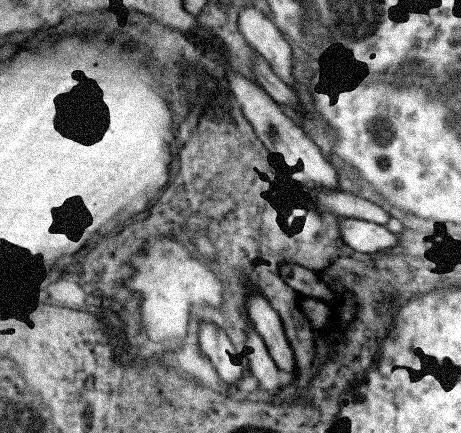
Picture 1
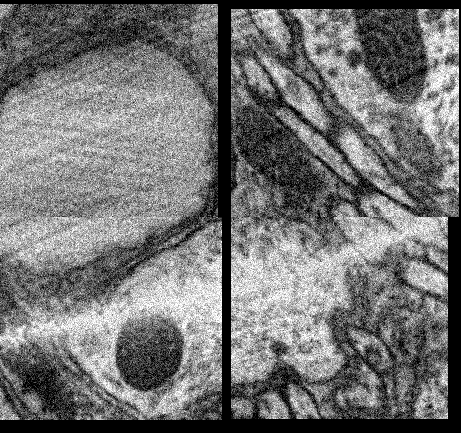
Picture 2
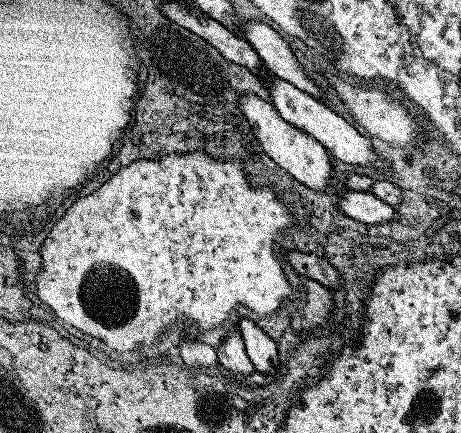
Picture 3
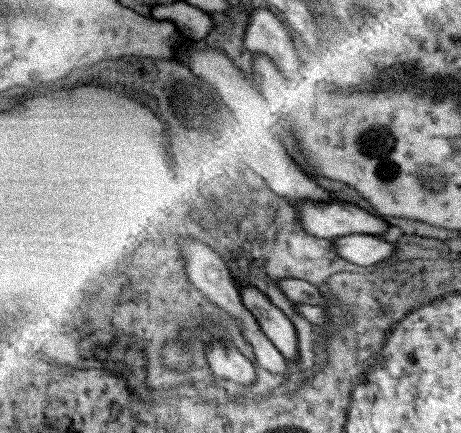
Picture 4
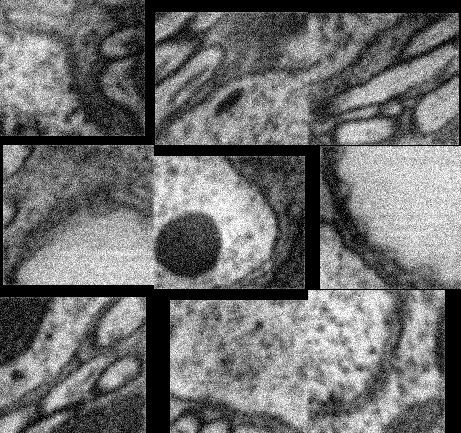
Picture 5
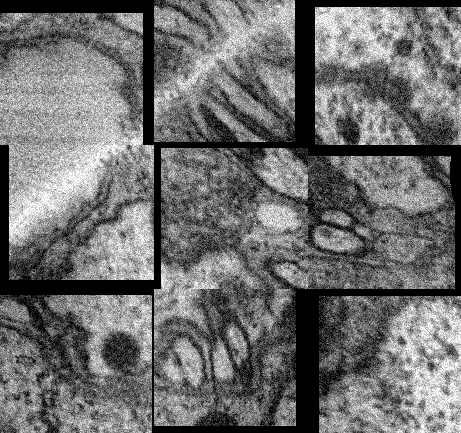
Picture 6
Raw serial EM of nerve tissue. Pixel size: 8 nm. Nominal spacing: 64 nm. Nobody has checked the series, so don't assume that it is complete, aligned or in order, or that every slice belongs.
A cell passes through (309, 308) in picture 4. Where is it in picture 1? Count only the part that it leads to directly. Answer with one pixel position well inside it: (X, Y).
(320, 316)

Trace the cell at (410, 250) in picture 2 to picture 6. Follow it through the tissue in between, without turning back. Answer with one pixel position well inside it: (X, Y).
(339, 219)

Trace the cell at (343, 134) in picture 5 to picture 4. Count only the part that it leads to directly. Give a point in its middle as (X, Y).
(365, 250)

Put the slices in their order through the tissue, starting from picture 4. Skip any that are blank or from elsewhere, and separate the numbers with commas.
4, 1, 6, 3, 2, 5

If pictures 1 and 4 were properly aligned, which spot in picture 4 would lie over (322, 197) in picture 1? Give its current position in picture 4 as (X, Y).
(325, 220)

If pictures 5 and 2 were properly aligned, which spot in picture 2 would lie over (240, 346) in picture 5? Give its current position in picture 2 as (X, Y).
(271, 333)

